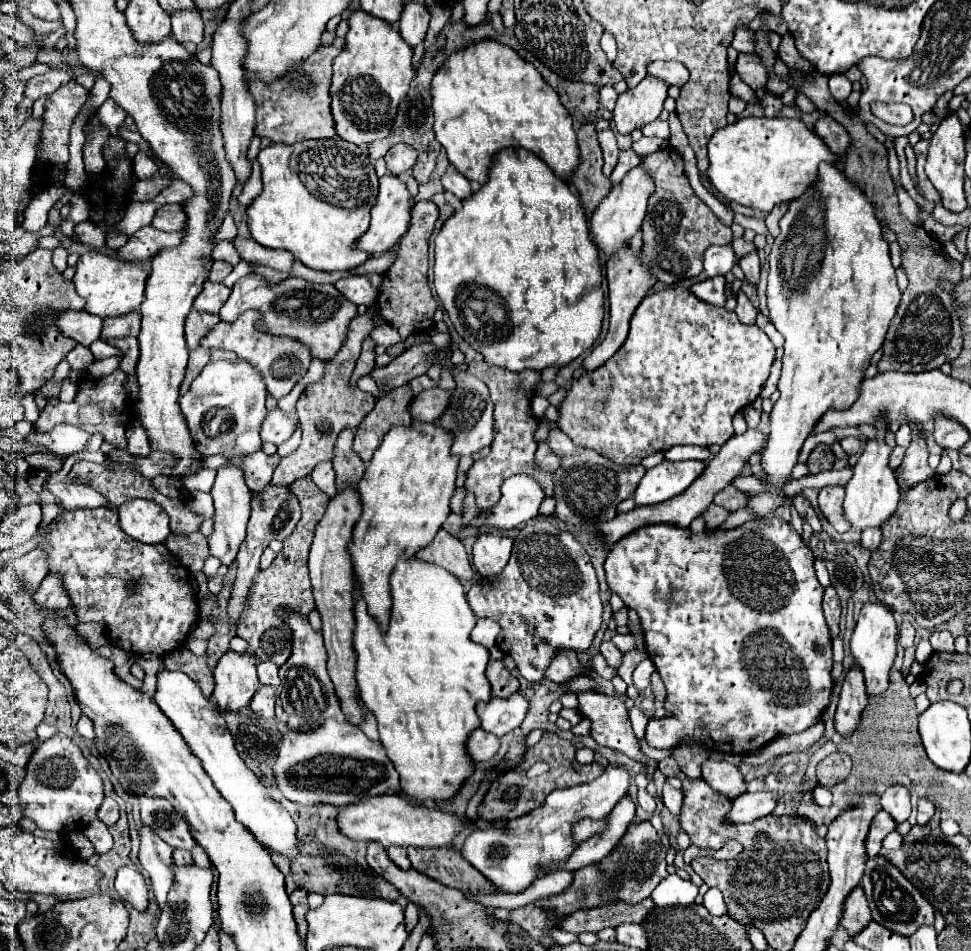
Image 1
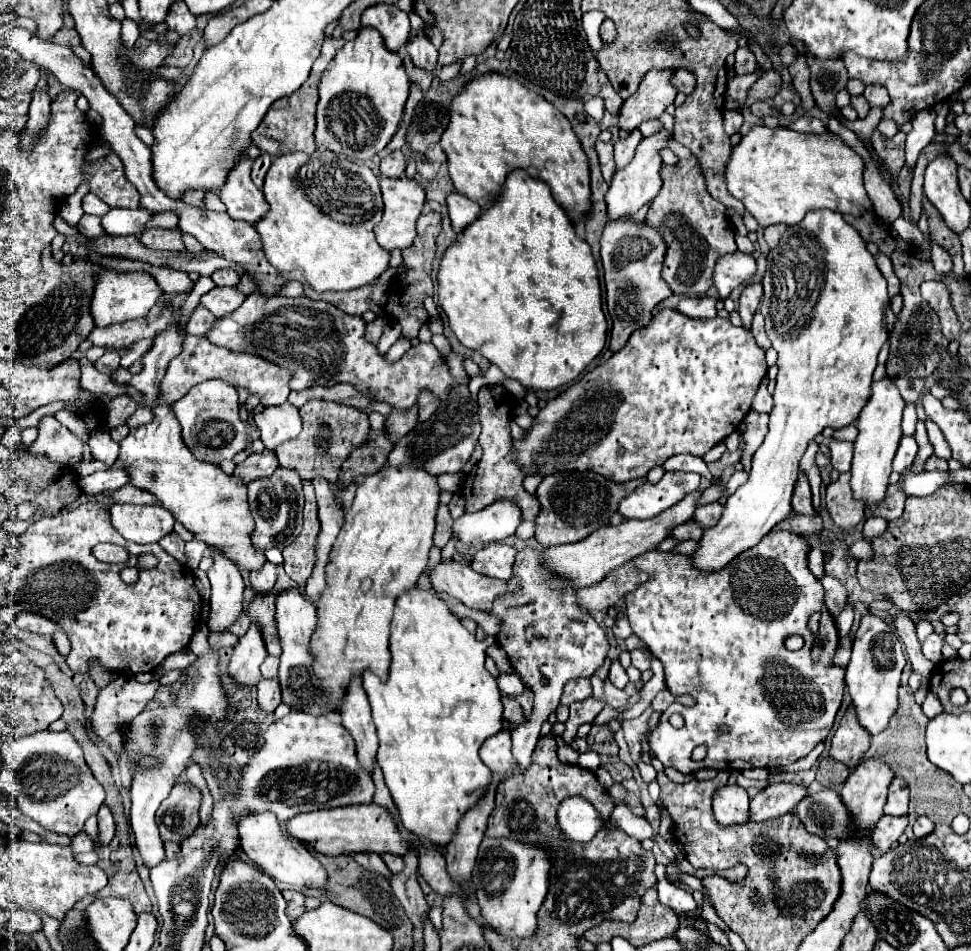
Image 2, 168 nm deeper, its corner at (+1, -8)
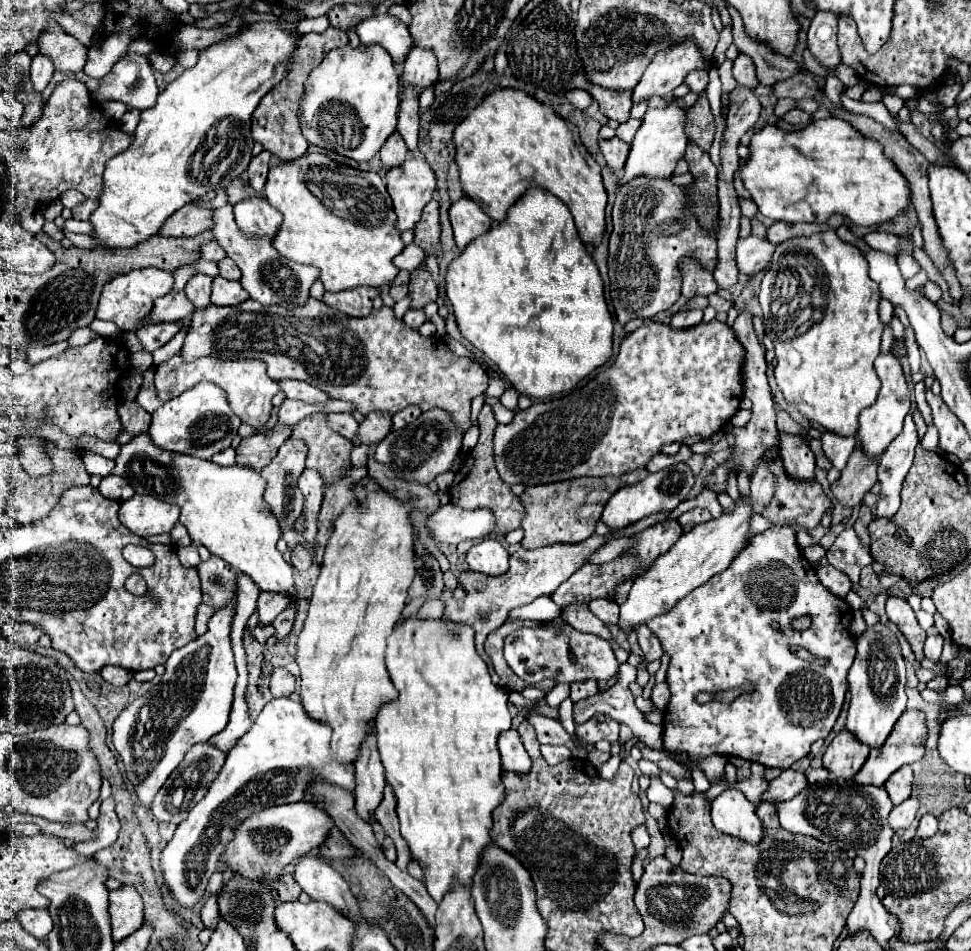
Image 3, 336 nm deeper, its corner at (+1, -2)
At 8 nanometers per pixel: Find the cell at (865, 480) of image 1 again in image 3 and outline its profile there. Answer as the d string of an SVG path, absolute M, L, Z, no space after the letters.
M879 353L879 357L875 359L875 373L881 379L881 391L879 391L877 401L871 407L861 411L859 433L857 433L857 439L869 457L879 457L889 447L889 443L899 435L899 431L903 427L903 419L911 409L909 385L903 375L903 367L893 353Z

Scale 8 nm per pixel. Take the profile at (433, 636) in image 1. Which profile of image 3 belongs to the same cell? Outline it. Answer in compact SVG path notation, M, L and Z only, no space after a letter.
M407 619L403 623L399 623L395 627L395 631L391 633L391 637L387 639L387 671L391 675L391 681L395 685L395 689L399 691L399 699L389 703L387 707L381 707L379 717L377 717L377 743L379 743L379 753L381 753L381 761L385 767L385 779L387 783L393 787L395 797L397 797L397 815L401 819L401 835L409 845L411 851L411 859L417 861L423 869L423 881L425 887L429 891L429 895L439 903L443 899L443 895L451 889L453 883L459 885L471 885L473 875L481 863L481 853L483 849L493 841L491 839L491 823L493 823L493 811L499 807L499 803L505 799L505 787L501 783L501 757L499 757L499 749L497 749L497 737L501 731L511 729L511 715L507 709L507 691L499 689L497 685L493 685L491 675L487 671L485 661L479 657L479 653L475 651L475 643L473 643L473 629L469 625L455 625L455 623L447 623L443 619L427 619L427 621L419 621L419 619Z

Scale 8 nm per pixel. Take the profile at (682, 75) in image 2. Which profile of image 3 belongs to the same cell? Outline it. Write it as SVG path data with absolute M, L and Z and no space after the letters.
M691 71L687 77L685 77L685 83L691 87L693 93L701 93L707 89L707 83L709 83L709 75L707 71Z

